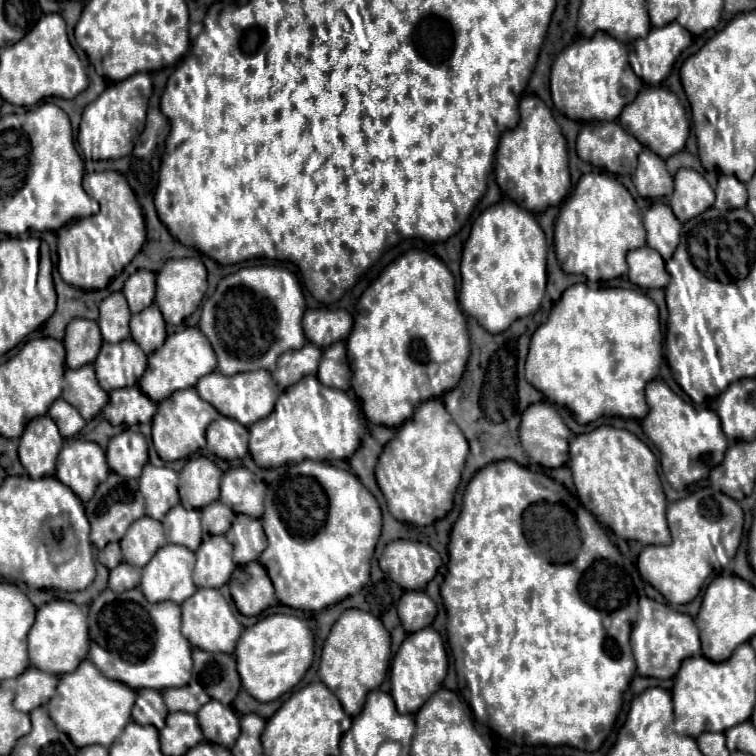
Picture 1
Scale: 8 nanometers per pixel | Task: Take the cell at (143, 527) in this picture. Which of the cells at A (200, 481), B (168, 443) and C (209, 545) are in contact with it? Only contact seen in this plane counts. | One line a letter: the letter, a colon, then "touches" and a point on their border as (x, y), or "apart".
A: apart
B: apart
C: apart

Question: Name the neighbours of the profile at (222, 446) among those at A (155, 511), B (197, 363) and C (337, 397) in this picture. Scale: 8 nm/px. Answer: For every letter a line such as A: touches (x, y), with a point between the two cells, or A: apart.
A: apart
B: apart
C: touches (247, 440)

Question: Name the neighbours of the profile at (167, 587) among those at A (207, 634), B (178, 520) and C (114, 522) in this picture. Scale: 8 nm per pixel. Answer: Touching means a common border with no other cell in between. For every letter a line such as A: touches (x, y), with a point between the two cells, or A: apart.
A: touches (189, 597)
B: touches (187, 548)
C: apart

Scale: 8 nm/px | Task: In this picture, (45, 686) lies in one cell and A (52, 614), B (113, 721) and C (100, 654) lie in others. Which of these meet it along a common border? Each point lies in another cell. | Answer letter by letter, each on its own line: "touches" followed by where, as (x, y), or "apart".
A: touches (44, 671)
B: touches (54, 692)
C: apart

